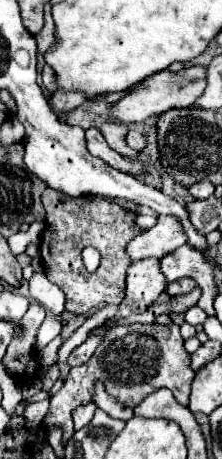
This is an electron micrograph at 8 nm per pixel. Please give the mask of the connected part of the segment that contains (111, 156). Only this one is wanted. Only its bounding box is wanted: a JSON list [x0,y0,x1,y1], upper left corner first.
[85,128,143,176]

